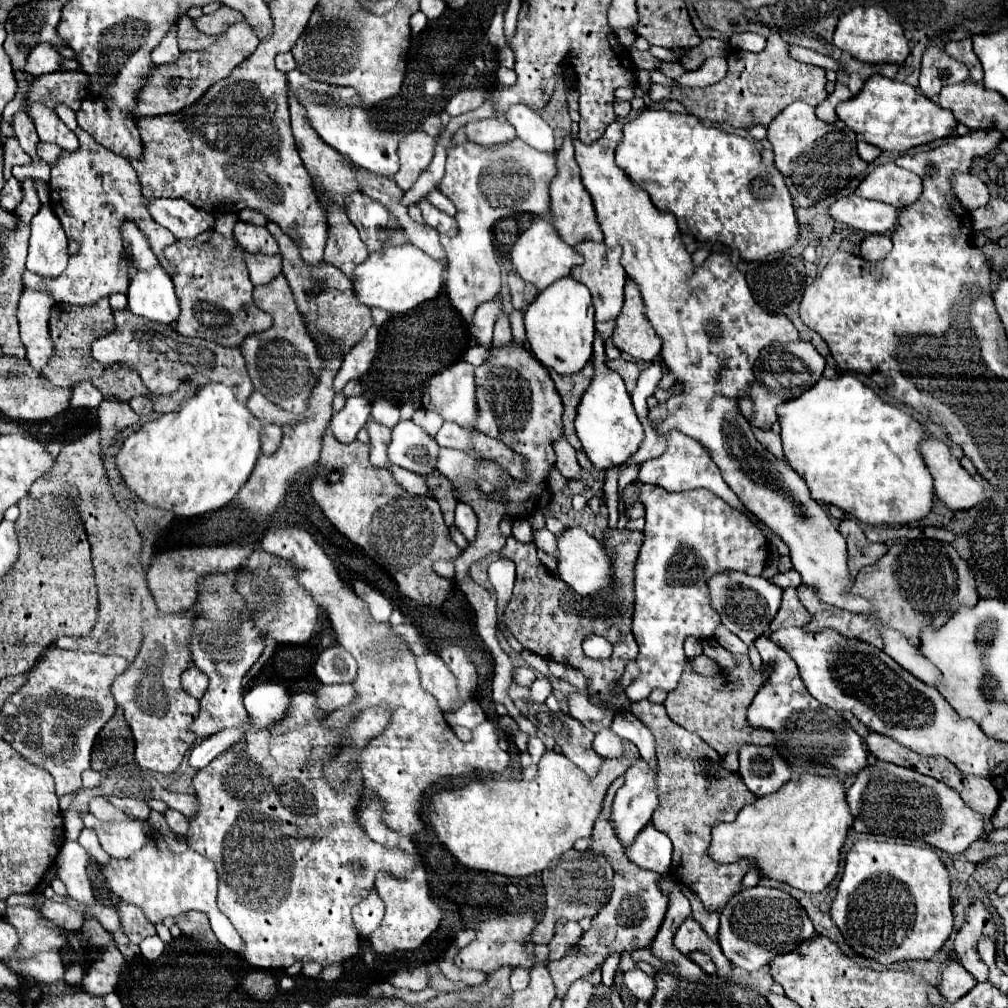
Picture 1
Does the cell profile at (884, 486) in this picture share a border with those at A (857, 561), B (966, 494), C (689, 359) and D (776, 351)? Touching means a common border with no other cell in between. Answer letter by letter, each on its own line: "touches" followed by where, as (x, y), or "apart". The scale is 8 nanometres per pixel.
A: touches (855, 519)
B: touches (927, 466)
C: touches (805, 482)
D: touches (797, 397)

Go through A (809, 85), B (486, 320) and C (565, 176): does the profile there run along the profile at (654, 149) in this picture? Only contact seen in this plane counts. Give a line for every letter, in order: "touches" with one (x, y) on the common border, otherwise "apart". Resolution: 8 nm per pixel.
A: touches (695, 116)
B: apart
C: apart

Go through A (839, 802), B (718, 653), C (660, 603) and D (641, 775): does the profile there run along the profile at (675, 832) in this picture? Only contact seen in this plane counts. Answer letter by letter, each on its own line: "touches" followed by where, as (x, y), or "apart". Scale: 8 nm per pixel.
A: touches (710, 840)
B: apart
C: touches (639, 700)
D: touches (656, 791)

